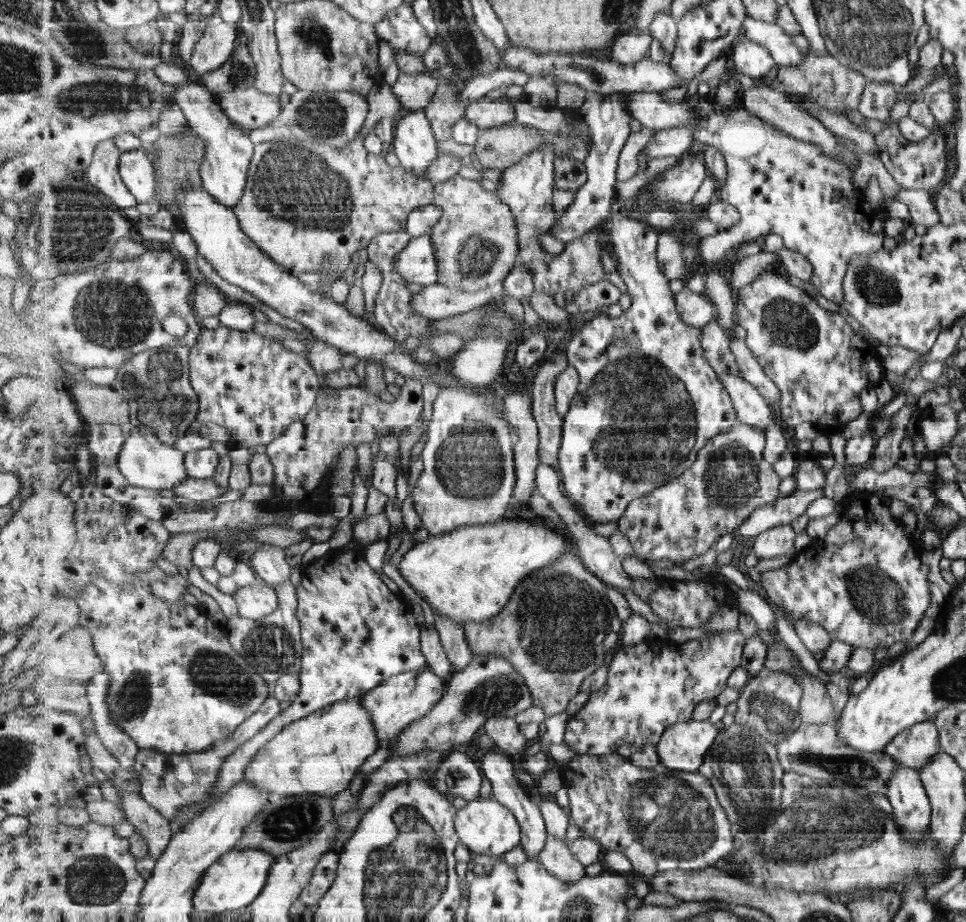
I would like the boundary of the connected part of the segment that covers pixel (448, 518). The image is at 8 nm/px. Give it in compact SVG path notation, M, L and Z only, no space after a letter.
M443 388L439 390L433 404L432 418L429 421L428 427L425 428L427 440L425 441L423 451L420 454L420 458L423 461L423 464L425 464L425 468L423 468L421 479L417 482L415 488L410 490L410 494L413 495L413 501L415 501L415 510L421 515L421 520L431 535L442 535L455 531L456 528L468 527L469 525L496 523L497 521L506 518L510 508L509 504L511 504L513 497L516 496L518 477L516 472L515 451L513 450L516 444L516 437L514 436L512 426L506 417L505 396L505 392L496 392L494 388L476 394L469 394L469 392L455 390L453 388Z

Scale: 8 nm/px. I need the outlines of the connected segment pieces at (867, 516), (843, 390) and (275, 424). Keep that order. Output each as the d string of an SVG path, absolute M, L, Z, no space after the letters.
M853 493L848 497L844 516L853 525L853 531L857 533L855 542L834 545L825 540L820 541L815 554L803 556L804 569L793 570L791 564L791 568L783 565L778 569L762 572L759 582L760 592L770 605L777 605L787 613L792 622L801 618L817 622L839 640L854 647L867 648L873 653L880 648L887 649L899 641L905 642L907 647L911 634L915 632L915 626L919 624L923 612L929 606L927 580L925 580L928 566L917 560L913 544L909 544L909 538L903 534L901 526L889 512L889 499L886 496Z
M774 264L768 266L768 268L766 268L757 279L753 280L753 282L741 287L737 292L737 312L735 312L735 322L746 330L746 344L749 345L749 349L753 351L753 354L761 363L765 372L769 375L769 378L772 378L773 382L779 386L781 394L783 394L781 401L779 401L782 420L791 427L799 426L799 424L803 424L803 422L813 422L813 424L817 424L822 429L829 427L839 429L840 427L845 426L845 424L857 420L857 416L863 414L863 405L861 405L859 394L861 394L865 388L877 386L881 380L885 379L884 361L881 359L881 356L879 356L877 347L873 346L871 342L867 342L863 336L859 336L859 334L853 330L853 326L845 320L845 317L843 317L841 313L821 308L821 306L819 306L813 299L813 296L809 295L805 290L800 290L795 286L791 286L785 277L786 275L782 269Z
M220 324L216 330L205 329L190 352L190 376L193 388L200 396L200 411L188 432L219 442L225 449L267 447L317 406L322 385L316 369L305 356L291 352L273 338L251 331L240 332Z

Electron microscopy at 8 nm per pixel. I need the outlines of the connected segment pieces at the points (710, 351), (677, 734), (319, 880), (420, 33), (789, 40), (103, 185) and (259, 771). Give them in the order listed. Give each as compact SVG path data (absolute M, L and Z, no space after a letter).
M715 319L701 330L704 330L702 340L705 349L704 356L707 357L715 372L718 375L741 375L737 356L731 348L726 331Z
M709 721L675 724L668 728L657 746L660 764L681 772L700 772L720 734L715 723Z
M341 850L329 851L329 854L323 855L316 870L312 872L313 878L300 894L300 901L305 906L318 905L325 894L329 892L337 878L339 856L341 856Z
M405 2L401 7L389 11L383 22L375 27L381 41L385 40L395 50L403 50L419 59L437 42L437 38L429 35L417 17L415 3Z
M749 14L745 18L743 38L765 45L769 52L772 53L777 65L791 66L793 64L793 66L797 66L807 58L807 55L799 50L795 40L784 31L781 25L755 20Z
M111 137L96 148L94 159L83 177L119 210L137 208L137 200L127 189L120 174L120 158L123 152L119 148L118 139L119 137Z
M362 697L345 699L285 726L245 770L245 779L277 796L313 793L336 796L347 790L359 768L381 748L377 727Z

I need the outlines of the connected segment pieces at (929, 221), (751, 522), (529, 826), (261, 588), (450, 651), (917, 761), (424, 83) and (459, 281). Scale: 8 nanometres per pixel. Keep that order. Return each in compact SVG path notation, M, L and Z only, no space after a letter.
M901 189L895 201L902 202L909 210L908 221L929 229L939 225L940 215L933 204L933 193L922 189Z
M823 489L813 491L796 490L781 497L775 503L757 508L737 530L741 536L757 536L770 528L791 524L795 518L806 517L807 506L811 500L825 496Z
M490 750L485 754L483 753L483 757L479 757L478 760L484 776L491 779L491 785L493 785L492 798L497 799L498 802L511 809L519 825L521 825L522 844L525 852L527 852L528 860L539 860L541 850L547 844L547 836L549 836L548 826L540 806L531 801L531 792L517 779L516 773L518 769L516 763L520 759L502 752L495 753L494 750Z
M260 579L253 585L237 589L232 596L235 598L238 614L251 620L261 620L273 614L280 605L276 589Z
M432 609L432 614L436 622L435 627L441 635L441 643L445 654L453 663L454 671L464 670L475 657L475 653L471 649L469 641L467 641L464 626L453 621L453 619L449 619L447 615L435 611L435 609Z
M929 721L913 724L896 735L884 749L896 763L919 771L940 752L939 734L936 725Z
M427 70L418 74L401 73L393 84L393 92L404 112L419 112L429 106L439 82Z
M451 176L445 182L435 183L435 186L436 206L441 206L444 211L443 218L431 232L440 269L440 279L437 283L451 289L486 291L489 286L495 286L497 282L509 277L517 266L521 251L518 220L512 209L495 193L489 192L480 181Z

